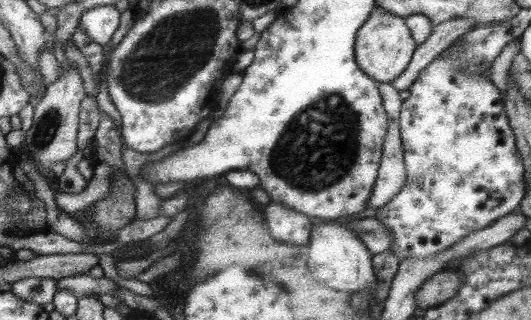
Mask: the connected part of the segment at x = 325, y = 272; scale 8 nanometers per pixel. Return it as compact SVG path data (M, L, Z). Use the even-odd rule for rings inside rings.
M326 222L312 225L307 248L309 248L307 256L311 256L311 260L307 260L307 270L313 274L313 278L317 282L321 282L327 288L343 290L343 292L370 290L370 294L373 295L372 301L374 300L376 282L372 267L372 255L348 227Z

